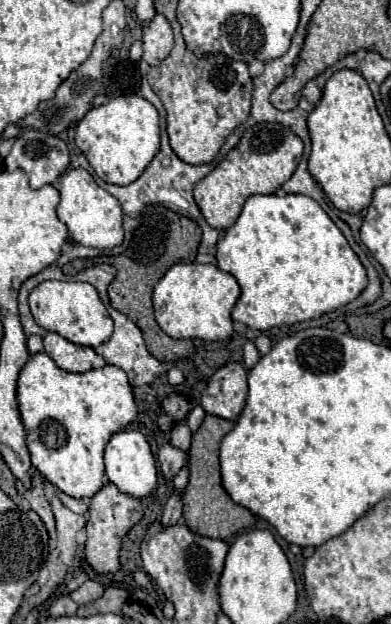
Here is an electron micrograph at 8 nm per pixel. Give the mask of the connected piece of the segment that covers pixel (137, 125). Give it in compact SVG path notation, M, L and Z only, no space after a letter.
M128 94L88 110L76 126L76 146L82 150L96 176L110 184L134 182L160 150L160 124L156 108L142 96Z

